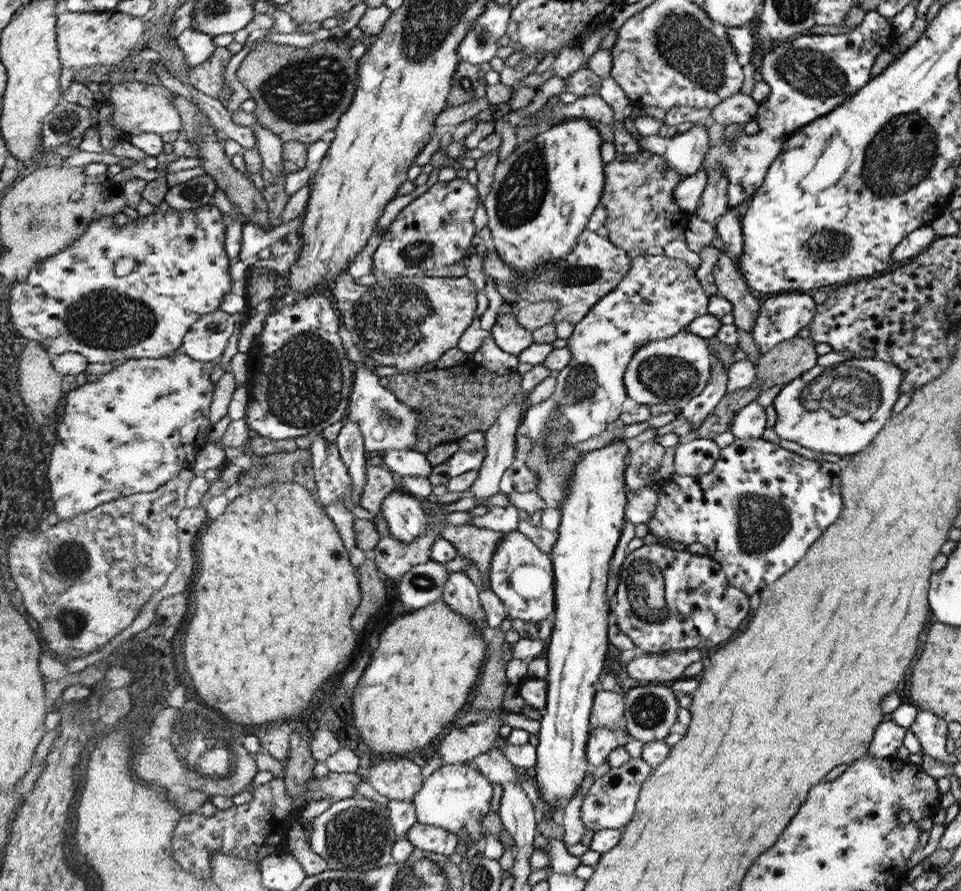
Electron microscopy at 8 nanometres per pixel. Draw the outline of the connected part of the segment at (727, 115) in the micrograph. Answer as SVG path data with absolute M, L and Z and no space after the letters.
M738 91L711 110L711 123L725 125L747 123L756 117L759 103L751 95Z

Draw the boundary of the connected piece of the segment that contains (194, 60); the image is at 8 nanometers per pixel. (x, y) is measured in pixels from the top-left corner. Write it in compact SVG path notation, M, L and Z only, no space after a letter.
M188 27L175 40L184 53L185 61L194 68L209 60L215 51L213 37L208 33L200 32L195 27Z

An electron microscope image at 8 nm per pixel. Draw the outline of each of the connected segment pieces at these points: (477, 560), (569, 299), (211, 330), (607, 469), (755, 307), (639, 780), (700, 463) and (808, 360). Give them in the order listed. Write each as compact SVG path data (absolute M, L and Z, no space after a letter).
M449 524L441 530L441 537L451 542L456 547L458 554L464 555L473 562L474 566L483 574L483 589L490 590L492 560L494 560L495 552L498 551L499 544L506 539L506 532L494 532L492 529L480 528L468 524L460 526Z
M587 230L579 236L578 244L567 259L554 265L544 263L537 272L528 272L528 275L520 275L520 272L515 272L512 266L508 266L499 250L486 250L482 259L486 278L490 278L498 286L506 299L521 305L554 302L559 307L553 322L567 320L573 325L582 322L591 312L591 308L604 296L609 295L627 277L627 272L631 269L631 260L626 251L612 244L608 238Z
M222 308L204 315L183 339L180 351L200 362L215 363L226 350L226 344L236 328L236 320L245 318L241 313L228 314Z
M615 440L611 445L602 447L601 449L595 449L591 452L583 453L581 456L581 461L575 466L575 471L570 479L569 490L567 491L567 496L564 501L562 501L561 509L561 521L559 524L559 535L553 549L550 552L551 563L553 568L554 577L554 604L555 609L553 612L552 619L552 631L550 638L550 644L548 644L548 654L546 653L546 660L548 663L548 676L545 680L547 681L547 705L546 714L542 715L540 722L540 732L539 732L539 743L535 746L537 752L536 760L536 782L538 787L538 792L540 798L550 804L550 806L563 808L559 806L561 802L565 800L570 800L576 791L583 784L583 780L586 778L587 774L593 769L587 762L587 741L588 736L590 736L590 708L592 708L592 700L596 696L596 684L601 682L600 674L604 672L604 656L606 656L606 650L608 650L608 616L610 616L610 606L608 606L608 599L611 596L606 596L606 582L608 582L608 576L611 576L612 564L611 560L614 556L614 548L616 544L619 544L618 538L621 538L620 534L622 532L622 524L624 524L624 506L626 506L626 490L624 490L624 456L629 449L625 443L625 440Z
M720 252L718 255L720 259L712 272L718 295L732 303L735 320L733 323L751 333L761 307L760 302L752 296L735 258L726 252Z
M640 758L631 759L618 769L612 768L607 774L596 779L580 805L580 818L585 829L596 833L604 829L621 829L630 823L635 816L636 808L638 808L642 786L653 771L654 769L648 765L648 762L642 761Z
M692 437L675 448L675 472L682 475L702 475L716 464L721 448L708 438Z
M796 335L777 344L756 362L754 383L759 384L757 390L766 392L772 386L798 378L804 371L814 368L818 358L816 343L811 338L806 340Z

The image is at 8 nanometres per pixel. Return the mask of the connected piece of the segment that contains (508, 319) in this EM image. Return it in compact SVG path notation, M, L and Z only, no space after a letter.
M502 313L496 317L490 334L498 347L509 354L518 356L522 350L533 342L533 331L524 328L518 321L517 315Z

